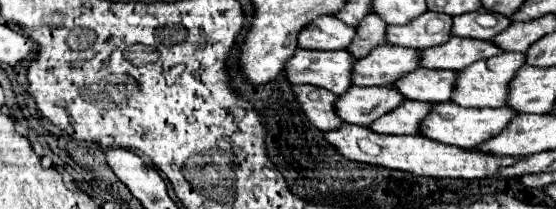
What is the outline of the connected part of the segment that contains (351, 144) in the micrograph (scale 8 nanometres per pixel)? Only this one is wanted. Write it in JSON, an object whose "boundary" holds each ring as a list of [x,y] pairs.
{"boundary":[[[342,124],[336,130],[322,132],[324,140],[336,148],[338,154],[342,154],[346,160],[352,162],[364,162],[372,166],[384,166],[392,170],[410,172],[414,176],[432,176],[432,178],[486,178],[490,174],[496,174],[498,168],[510,166],[518,162],[520,158],[504,158],[504,156],[492,156],[484,152],[474,150],[462,150],[458,146],[448,146],[442,142],[434,142],[424,136],[386,136],[376,134],[364,126],[350,126]]]}

